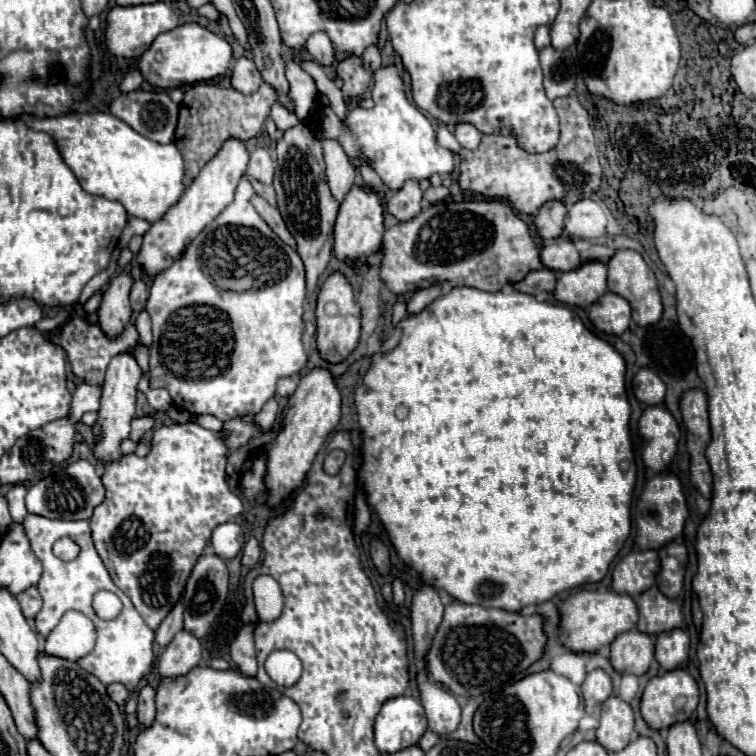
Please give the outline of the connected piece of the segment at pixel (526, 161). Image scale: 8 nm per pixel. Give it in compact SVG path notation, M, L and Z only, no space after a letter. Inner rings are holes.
M574 96L554 100L560 118L560 142L544 154L528 154L516 146L512 136L482 136L476 150L462 150L460 160L460 188L486 198L508 200L520 214L536 214L548 200L560 200L566 206L582 198L590 198L600 188L602 168L598 162L598 150L594 132L588 120L588 112Z

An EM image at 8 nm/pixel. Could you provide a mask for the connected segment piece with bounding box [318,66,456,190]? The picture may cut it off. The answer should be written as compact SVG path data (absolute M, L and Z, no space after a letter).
M394 66L378 68L374 72L374 80L374 108L352 108L346 118L338 118L332 108L322 108L318 118L320 138L338 140L354 166L360 166L360 158L366 160L390 190L402 188L406 180L422 180L432 174L450 174L456 158L450 150L436 142L436 132L430 120L412 102L408 102L398 70Z

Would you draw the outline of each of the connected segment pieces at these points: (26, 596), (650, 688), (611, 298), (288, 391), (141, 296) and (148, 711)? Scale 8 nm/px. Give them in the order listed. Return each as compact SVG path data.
M32 586L26 592L18 594L16 600L18 600L18 604L20 604L22 614L26 616L26 620L32 620L40 612L40 608L42 608L42 596L40 596L40 592L38 592L36 586Z
M678 668L670 672L660 672L646 684L640 702L640 712L652 730L664 730L670 728L672 724L690 720L696 706L698 706L698 684L686 670Z
M606 292L592 308L590 308L590 322L604 334L620 336L628 324L630 324L630 304L622 300L622 296L614 296L612 292Z
M280 378L280 380L278 380L278 384L276 384L276 392L278 392L280 396L290 398L294 390L296 390L296 382L294 382L292 378Z
M144 280L134 282L134 286L132 286L132 290L130 290L130 306L132 306L134 314L138 314L140 310L144 310L146 300L148 300L148 288L146 288L146 282L144 282Z
M144 686L138 694L138 720L144 726L150 726L154 722L154 714L156 714L154 696L156 696L156 690L152 686Z

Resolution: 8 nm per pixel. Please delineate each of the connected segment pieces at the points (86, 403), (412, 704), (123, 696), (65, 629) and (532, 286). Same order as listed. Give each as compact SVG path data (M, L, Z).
M80 382L76 392L72 394L68 420L74 424L74 428L78 428L82 414L84 412L96 412L98 408L100 408L100 386Z
M396 696L382 704L374 722L374 742L384 754L418 744L426 732L426 714L412 696Z
M110 684L110 686L108 686L108 694L110 694L110 698L112 698L118 706L124 706L124 702L128 700L128 690L126 690L122 684Z
M68 610L58 626L50 632L46 640L46 654L64 658L64 660L80 660L90 654L96 644L96 628L94 622L76 610Z
M548 268L534 270L526 278L522 278L520 282L512 284L514 290L524 292L524 294L532 294L532 296L536 296L540 292L552 292L554 286L556 286L556 274Z

